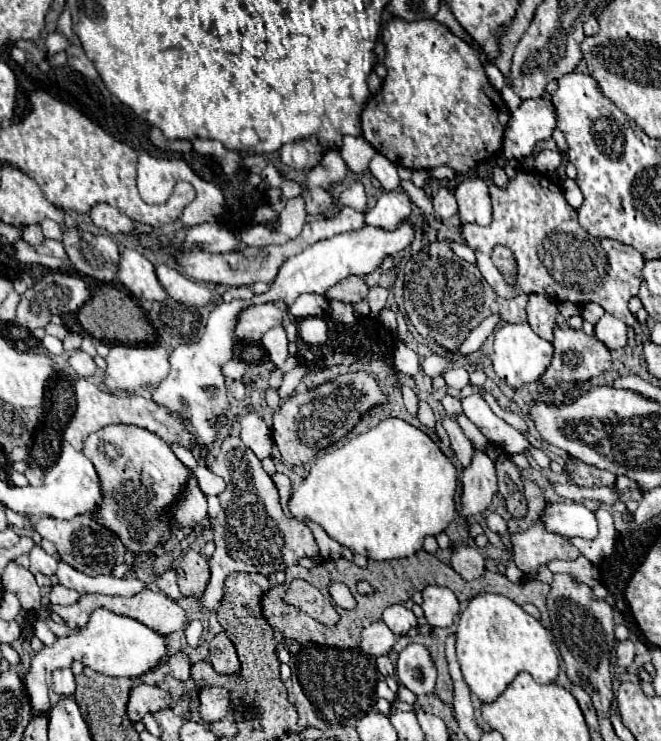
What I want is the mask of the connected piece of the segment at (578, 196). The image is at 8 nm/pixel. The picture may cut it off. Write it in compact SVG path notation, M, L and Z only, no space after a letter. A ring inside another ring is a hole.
M566 179L566 181L562 183L562 191L564 191L566 201L568 201L574 209L578 209L578 207L582 205L582 191L580 191L580 187L576 185L576 181Z

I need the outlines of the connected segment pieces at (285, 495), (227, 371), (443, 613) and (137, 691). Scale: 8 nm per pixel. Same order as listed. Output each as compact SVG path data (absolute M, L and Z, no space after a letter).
M276 473L274 477L272 477L272 481L276 483L276 487L278 487L278 495L280 495L280 505L282 505L282 509L284 509L284 515L286 517L292 517L290 515L290 511L288 511L288 499L290 499L290 493L292 493L292 483L290 483L290 479L286 477L286 475L282 475L282 473Z
M232 359L226 367L224 367L224 375L231 380L241 380L246 371L246 363L241 359Z
M424 587L424 615L434 627L450 627L458 615L460 603L448 587Z
M140 683L134 689L130 689L126 713L132 723L138 723L138 721L142 721L142 717L146 713L166 709L166 707L170 707L170 703L172 703L170 695L166 691L162 691L160 687L150 687L150 685Z

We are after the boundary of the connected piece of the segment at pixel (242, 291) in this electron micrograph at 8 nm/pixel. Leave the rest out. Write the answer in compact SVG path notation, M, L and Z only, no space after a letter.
M228 287L226 291L222 291L222 301L232 301L232 299L250 299L252 291L248 287Z

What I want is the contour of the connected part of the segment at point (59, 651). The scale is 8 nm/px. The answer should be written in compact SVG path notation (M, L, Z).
M96 609L88 623L78 627L74 633L66 637L58 637L52 645L44 647L36 657L32 659L30 671L24 675L26 689L30 693L32 701L32 713L40 715L50 709L48 693L46 689L50 687L52 681L52 671L70 667L70 663L80 661L84 667L90 667L98 673L112 675L112 677L138 677L146 673L148 669L156 667L156 663L164 661L166 657L166 647L164 647L164 637L158 635L156 631L148 629L140 621L134 621L124 615L110 613L108 609Z

